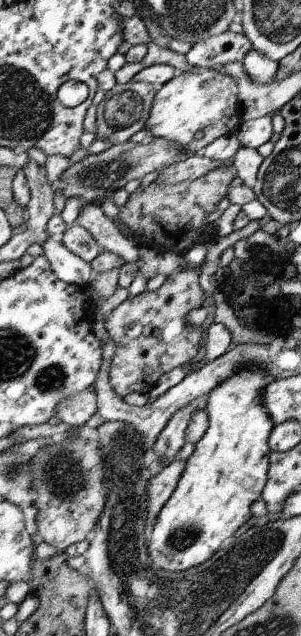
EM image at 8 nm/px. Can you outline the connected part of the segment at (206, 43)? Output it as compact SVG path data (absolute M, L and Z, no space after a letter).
M229 29L217 36L206 36L192 43L185 59L199 68L222 67L234 62L242 62L252 49L250 40L243 33Z

